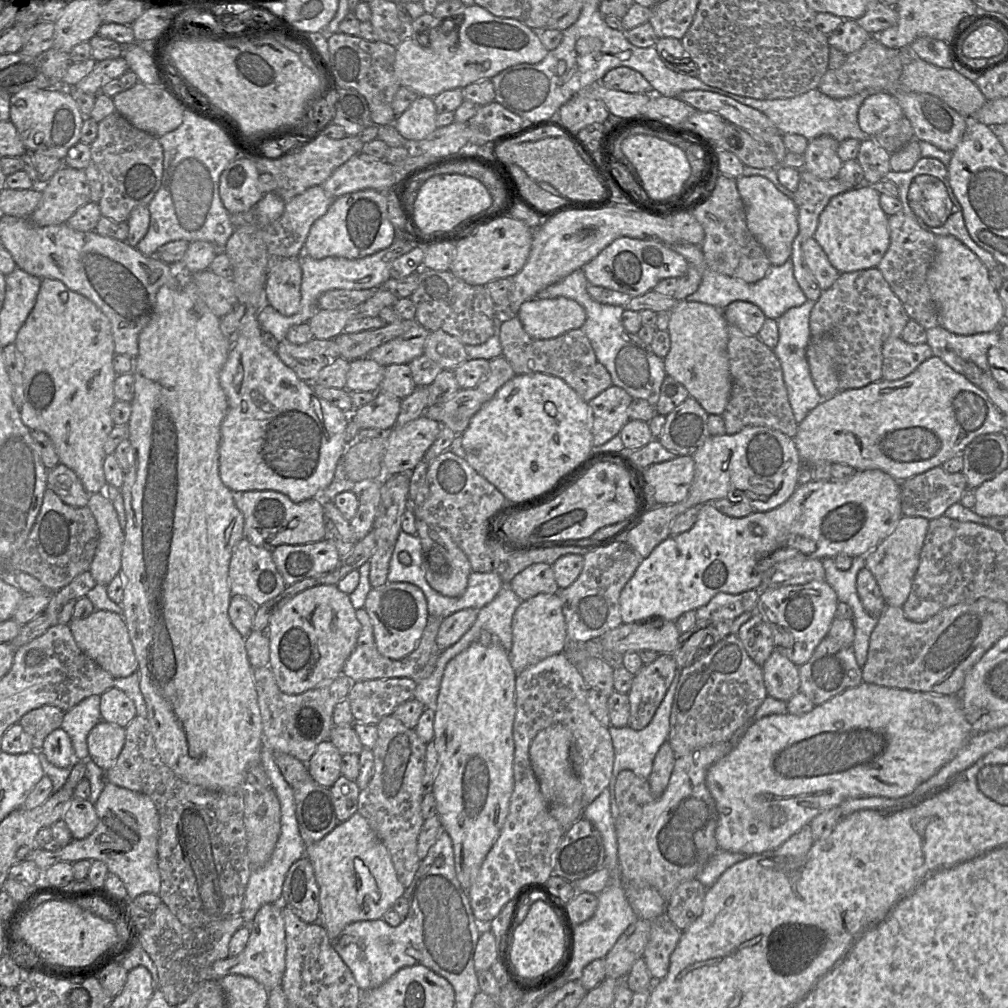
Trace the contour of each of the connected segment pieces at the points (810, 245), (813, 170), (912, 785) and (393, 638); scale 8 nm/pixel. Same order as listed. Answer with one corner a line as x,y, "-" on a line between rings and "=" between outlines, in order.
811,237
803,241
801,250
803,259
821,291
829,289
840,273
831,265
821,246
=
830,136
809,140
803,154
803,169
822,180
836,178
843,164
837,155
839,144
=
862,683
847,689
828,701
815,706
802,715
773,714
753,722
744,736
732,750
714,763
707,772
706,786
715,800
718,811
718,824
715,832
718,849
747,856
771,853
794,833
811,820
833,807
839,806
846,799
881,796
901,798
910,795
922,783
931,778
940,768
949,763
966,745
973,733
967,721
958,695
937,695
905,689
889,688
876,684
=
387,581
382,586
371,588
367,595
364,608
373,624
377,650
383,656
392,660
400,660
414,651
429,618
426,598
420,588
408,582
395,583

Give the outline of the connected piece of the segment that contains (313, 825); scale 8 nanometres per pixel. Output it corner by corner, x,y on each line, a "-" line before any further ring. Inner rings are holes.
310,775
292,788
300,834
304,844
309,846
323,839
339,824
330,788
321,786

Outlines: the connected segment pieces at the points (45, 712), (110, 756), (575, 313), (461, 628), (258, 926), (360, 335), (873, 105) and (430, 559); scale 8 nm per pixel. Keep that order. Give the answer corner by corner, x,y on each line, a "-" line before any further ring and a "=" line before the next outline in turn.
45,705
27,712
18,722
30,736
33,751
41,751
45,738
61,727
65,712
52,705
=
102,721
88,734
89,757
105,772
116,762
125,743
125,728
=
563,296
534,298
521,304
517,316
531,337
550,339
579,329
586,321
586,310
577,301
=
465,608
442,620
436,637
436,643
441,651
446,650
470,629
478,615
478,609
=
265,904
263,905
258,912
256,913
253,922
249,925
250,926
250,936
248,939
248,942
246,944
245,949
237,956
232,957
232,958
226,958
226,959
222,959
222,960
218,960
216,961
213,965
212,965
212,970
213,970
213,979
221,979
227,975
242,975
242,976
247,976
247,977
251,977
253,979
255,979
257,982
259,982
260,984
262,984
266,990
268,991
268,996
269,996
269,991
271,991
273,988
281,985
282,982
282,978
284,975
284,971
285,971
285,966
286,966
286,961
285,961
285,957
286,957
286,934
285,934
285,923
284,923
284,918
282,915
282,907
280,906
280,904
=
401,319
395,323
388,323
384,327
365,330
361,332
348,333
343,331
337,337
335,342
339,348
340,356
353,361
364,358
374,348
404,334
416,320
=
879,92
863,101
857,120
862,132
867,136
874,136
903,116
897,100
887,92
=
416,519
417,536
422,545
422,569
429,585
437,592
448,597
460,596
467,588
468,577
472,572
470,562
463,550
454,542
450,533
438,526
429,525

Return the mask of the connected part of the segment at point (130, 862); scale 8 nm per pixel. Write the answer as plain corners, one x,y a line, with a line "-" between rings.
106,782
95,804
95,810
98,823
87,838
73,839
58,851
47,851
36,847
28,855
28,859
42,871
59,862
73,864
80,860
100,860
106,864
109,873
115,874
122,880
127,890
126,899
133,900
141,894
159,895
161,882
157,849
160,818
151,798

